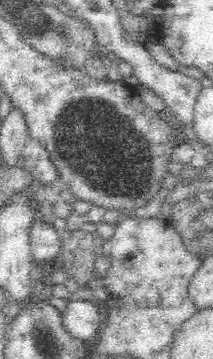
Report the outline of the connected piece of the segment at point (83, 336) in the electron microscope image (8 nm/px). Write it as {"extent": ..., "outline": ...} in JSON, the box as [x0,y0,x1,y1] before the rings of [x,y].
{"extent":[62,299,104,342],"outline":[[[81,299],[69,301],[62,315],[64,328],[82,342],[97,338],[103,325],[104,309],[88,299]]]}

